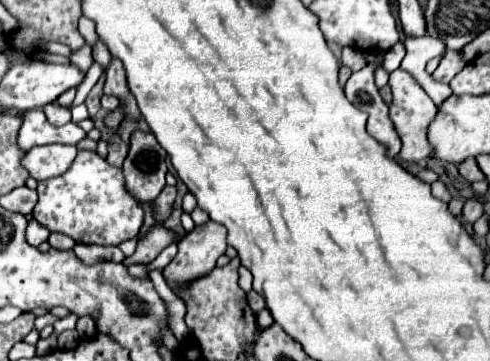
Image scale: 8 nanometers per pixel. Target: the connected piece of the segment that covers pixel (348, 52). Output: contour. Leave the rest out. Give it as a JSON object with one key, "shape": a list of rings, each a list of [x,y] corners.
{"shape":[[[353,46],[343,47],[341,62],[349,67],[352,72],[359,71],[363,68],[363,53],[358,48],[353,48]]]}

